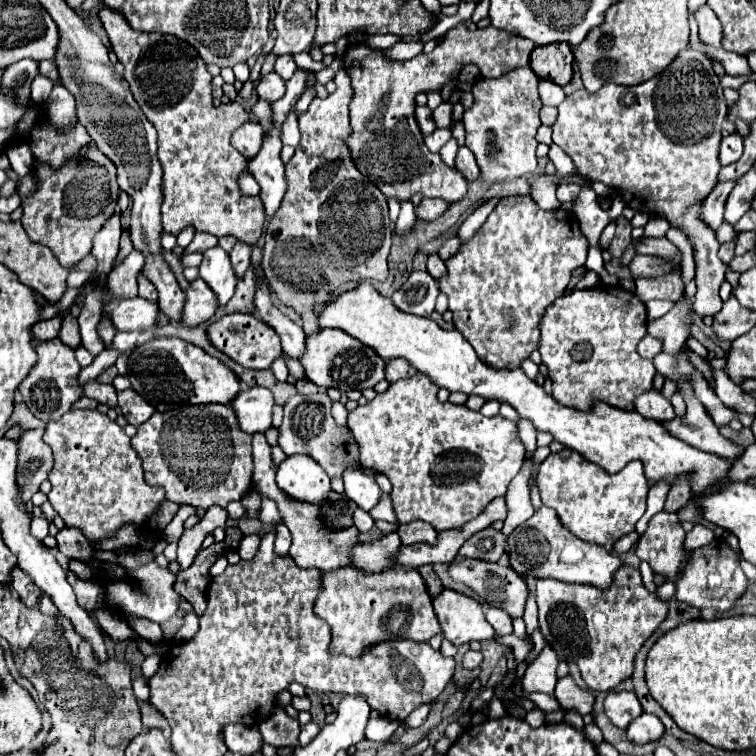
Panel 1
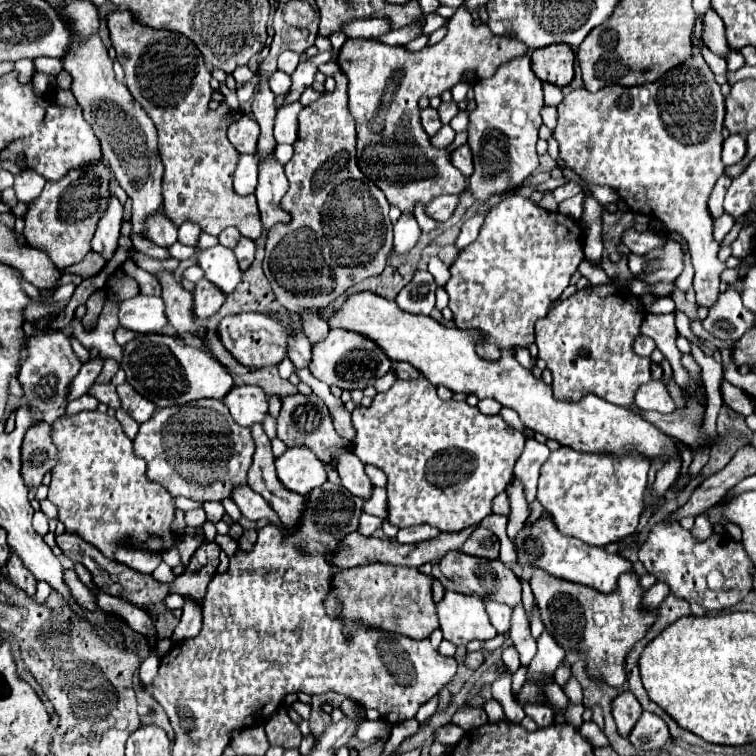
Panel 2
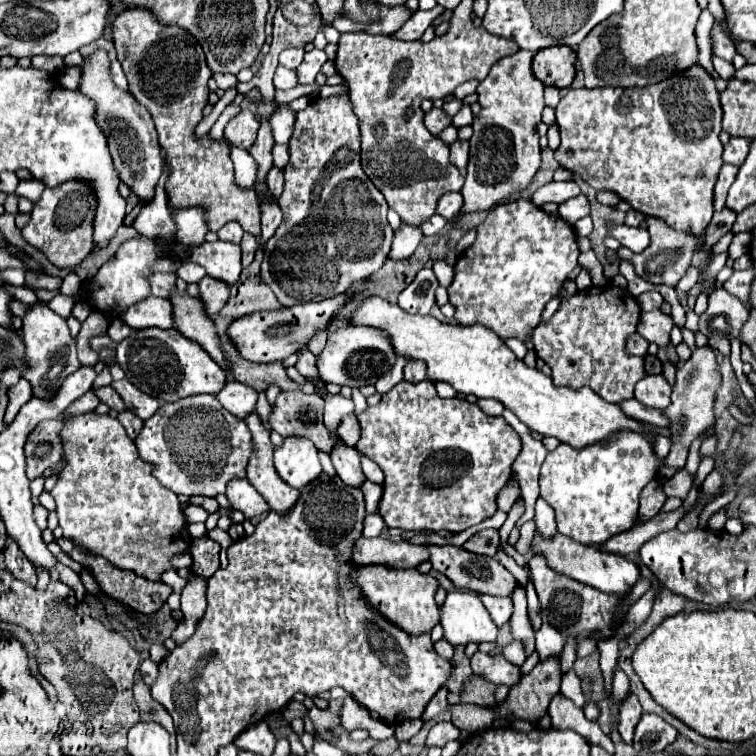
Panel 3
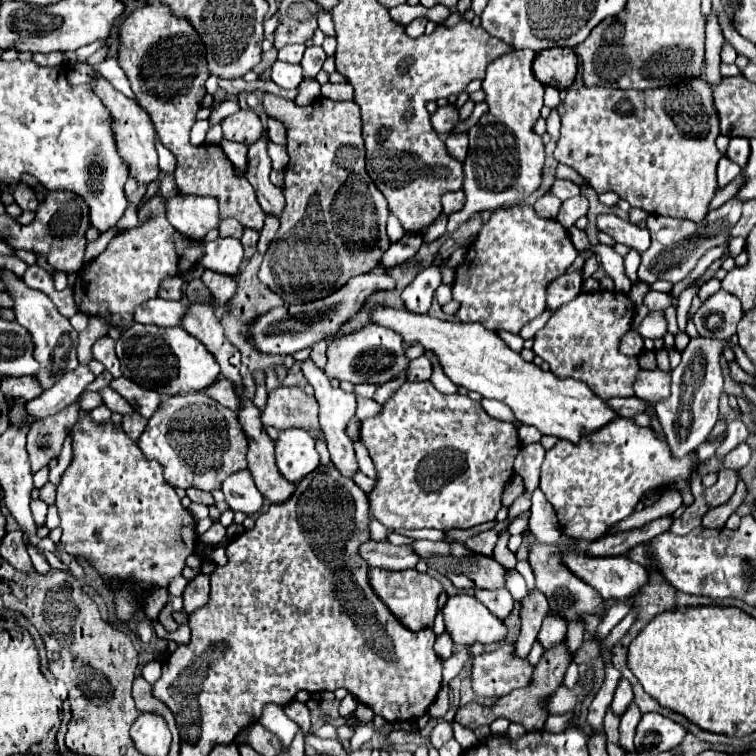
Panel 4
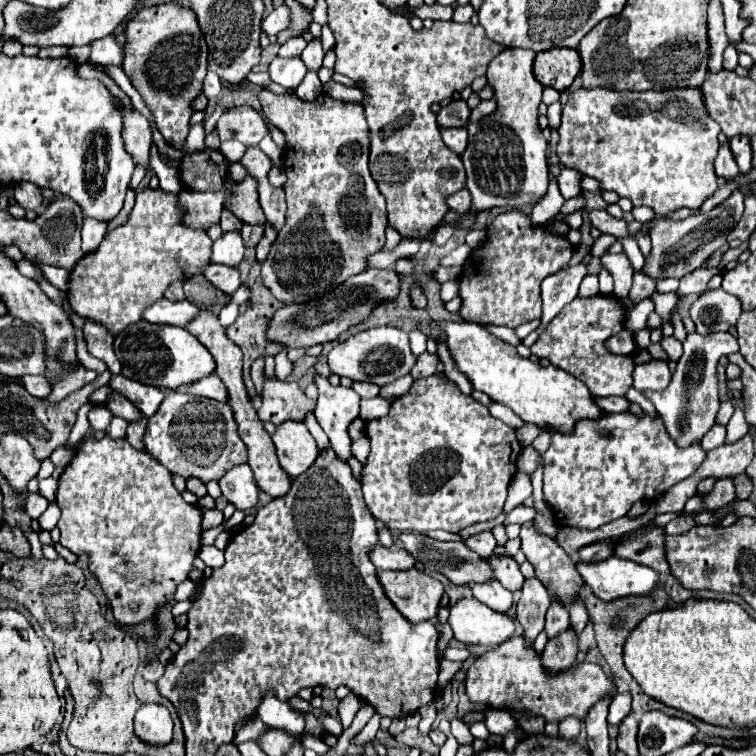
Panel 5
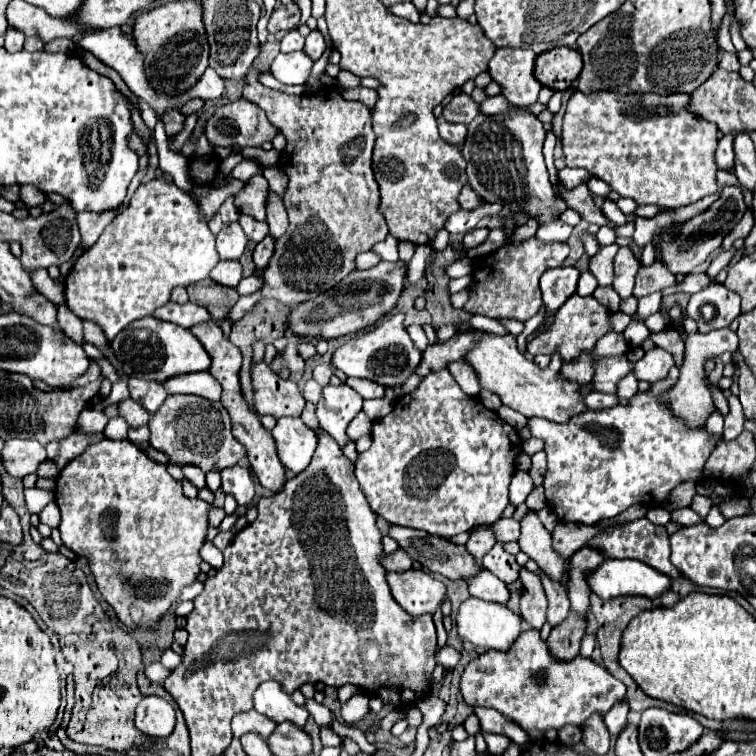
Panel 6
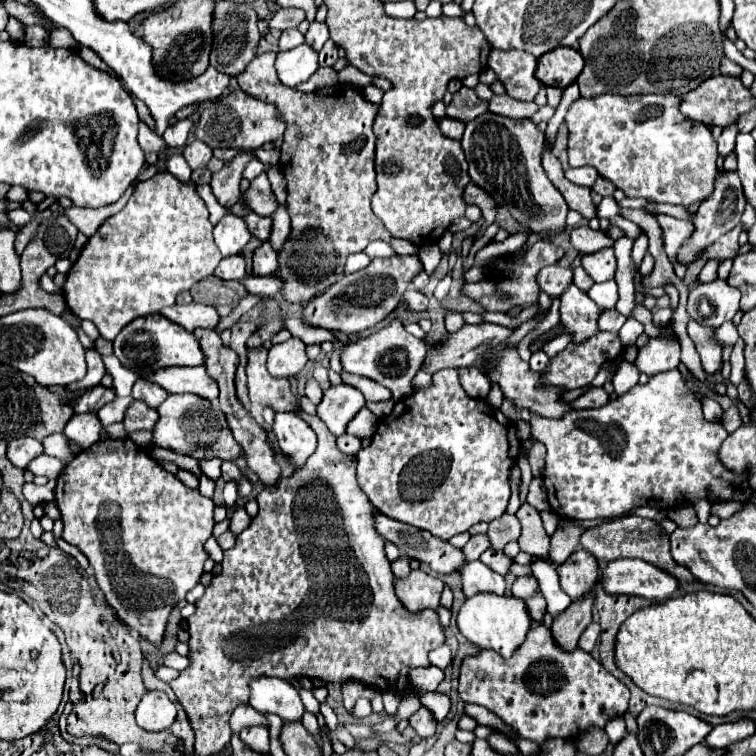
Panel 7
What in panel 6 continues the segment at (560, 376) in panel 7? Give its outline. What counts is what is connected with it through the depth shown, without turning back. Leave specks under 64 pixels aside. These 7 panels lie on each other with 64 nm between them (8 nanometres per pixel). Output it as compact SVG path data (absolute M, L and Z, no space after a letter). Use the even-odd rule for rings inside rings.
M608 332L606 336L602 336L594 348L594 356L620 356L626 354L630 348L630 344L624 340L622 334L618 332ZM582 354L572 364L562 366L562 376L568 380L576 380L578 384L588 384L592 378L592 358Z

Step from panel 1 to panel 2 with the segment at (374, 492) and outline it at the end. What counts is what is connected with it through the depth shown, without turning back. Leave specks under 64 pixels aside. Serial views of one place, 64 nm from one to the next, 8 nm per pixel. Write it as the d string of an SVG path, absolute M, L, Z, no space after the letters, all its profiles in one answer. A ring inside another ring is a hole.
M352 452L342 454L340 460L338 460L338 474L340 474L340 478L342 478L342 486L344 486L350 494L362 498L364 502L370 500L374 486L372 486L370 478L366 476L364 464L358 460L358 456L354 456Z

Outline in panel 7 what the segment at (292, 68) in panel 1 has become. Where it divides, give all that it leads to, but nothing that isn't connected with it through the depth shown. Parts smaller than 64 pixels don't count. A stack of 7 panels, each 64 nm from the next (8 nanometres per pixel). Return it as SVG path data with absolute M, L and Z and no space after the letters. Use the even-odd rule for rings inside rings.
M290 28L290 30L282 32L282 36L280 36L280 50L296 48L298 44L304 44L304 36L298 32L298 28Z

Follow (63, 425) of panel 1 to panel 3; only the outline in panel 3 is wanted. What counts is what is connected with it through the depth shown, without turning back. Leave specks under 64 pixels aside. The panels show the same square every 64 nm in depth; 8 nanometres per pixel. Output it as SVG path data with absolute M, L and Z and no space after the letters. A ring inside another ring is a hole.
M96 412L72 416L64 420L64 428L60 430L62 450L64 450L64 468L58 472L58 480L50 490L60 526L64 536L74 540L74 544L88 548L106 560L110 560L118 568L126 568L138 572L138 576L146 576L148 580L160 580L160 574L170 566L170 558L174 554L184 554L190 544L186 534L186 520L182 514L182 506L178 496L164 488L152 476L152 464L144 462L138 456L134 442L128 438L124 426L112 416L100 416Z

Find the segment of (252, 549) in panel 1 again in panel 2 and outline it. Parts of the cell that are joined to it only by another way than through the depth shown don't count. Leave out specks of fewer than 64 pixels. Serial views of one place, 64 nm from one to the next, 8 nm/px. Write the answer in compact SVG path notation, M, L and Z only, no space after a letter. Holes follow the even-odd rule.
M244 530L242 538L238 540L238 550L240 552L250 552L254 548L254 540L256 540L256 530Z

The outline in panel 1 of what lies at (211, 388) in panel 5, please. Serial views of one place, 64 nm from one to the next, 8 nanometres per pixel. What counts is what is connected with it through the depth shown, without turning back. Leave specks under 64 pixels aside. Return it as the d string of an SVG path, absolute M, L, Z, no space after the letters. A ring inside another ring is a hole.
M260 386L242 390L232 402L240 428L248 434L264 434L272 426L272 406L274 396Z

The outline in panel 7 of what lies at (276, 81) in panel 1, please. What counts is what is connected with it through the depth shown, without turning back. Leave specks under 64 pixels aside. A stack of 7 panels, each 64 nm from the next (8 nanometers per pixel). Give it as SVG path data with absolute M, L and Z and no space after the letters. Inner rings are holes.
M308 44L280 52L276 56L278 80L290 88L306 82L318 70L318 54Z

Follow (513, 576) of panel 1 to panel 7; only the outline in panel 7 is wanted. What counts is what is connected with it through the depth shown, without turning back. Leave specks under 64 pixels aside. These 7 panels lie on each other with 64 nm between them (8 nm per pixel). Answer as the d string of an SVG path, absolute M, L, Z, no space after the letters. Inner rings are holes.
M380 512L374 514L374 520L376 520L376 530L382 538L394 542L402 554L418 562L424 562L426 566L430 566L430 570L438 574L458 572L462 564L466 564L466 558L462 556L460 548L454 548L446 540L434 538L426 530L402 524Z

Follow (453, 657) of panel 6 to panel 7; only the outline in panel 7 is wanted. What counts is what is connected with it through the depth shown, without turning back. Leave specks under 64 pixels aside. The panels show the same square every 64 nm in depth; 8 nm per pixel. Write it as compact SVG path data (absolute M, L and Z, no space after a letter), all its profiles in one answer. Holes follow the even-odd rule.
M442 644L442 646L436 648L436 650L432 650L428 658L430 658L430 664L432 664L432 666L438 666L438 668L442 668L442 670L452 664L452 652L450 652L450 648L448 648L446 644Z

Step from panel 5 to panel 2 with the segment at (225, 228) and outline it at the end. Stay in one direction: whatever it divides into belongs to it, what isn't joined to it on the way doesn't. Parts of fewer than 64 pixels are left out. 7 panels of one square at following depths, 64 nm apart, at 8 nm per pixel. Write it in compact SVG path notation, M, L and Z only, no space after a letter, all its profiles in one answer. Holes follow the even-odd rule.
M230 226L230 228L226 228L226 230L218 236L218 240L220 240L222 246L226 246L226 248L234 248L234 244L238 244L238 240L240 240L240 232L234 230L234 228Z

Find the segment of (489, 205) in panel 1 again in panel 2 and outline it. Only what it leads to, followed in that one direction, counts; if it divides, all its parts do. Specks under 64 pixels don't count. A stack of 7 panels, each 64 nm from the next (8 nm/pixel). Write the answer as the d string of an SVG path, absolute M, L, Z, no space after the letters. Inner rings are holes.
M474 214L472 218L468 218L468 220L462 224L460 236L458 236L458 240L456 240L456 248L458 248L458 250L466 248L468 244L472 244L472 242L476 240L478 230L480 230L480 226L482 226L482 222L484 222L484 216L486 216L486 214Z

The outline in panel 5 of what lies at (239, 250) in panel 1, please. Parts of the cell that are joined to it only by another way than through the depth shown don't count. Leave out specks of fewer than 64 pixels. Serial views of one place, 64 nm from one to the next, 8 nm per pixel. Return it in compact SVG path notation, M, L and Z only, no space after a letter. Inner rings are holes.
M244 224L240 234L242 234L242 238L244 238L244 246L246 246L246 248L256 248L256 244L260 242L260 238L262 238L262 234L264 234L264 226Z

